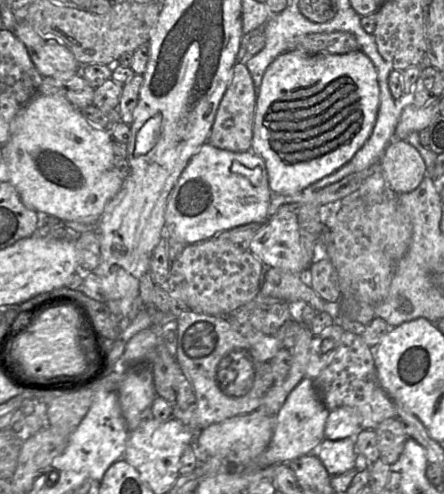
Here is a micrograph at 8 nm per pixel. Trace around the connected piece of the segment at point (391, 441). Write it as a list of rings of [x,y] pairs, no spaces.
[[[389,418],[381,422],[375,429],[380,459],[395,465],[401,458],[408,435],[403,424],[397,418]]]

